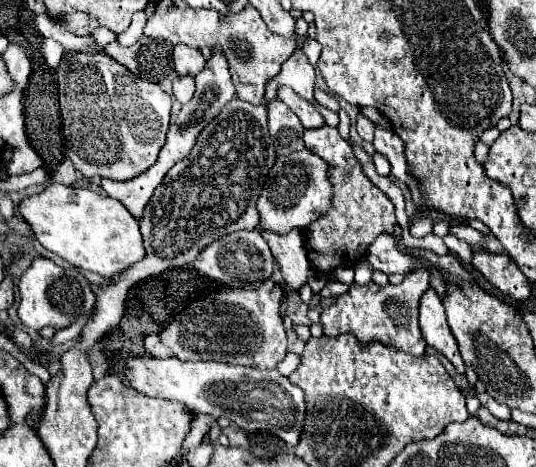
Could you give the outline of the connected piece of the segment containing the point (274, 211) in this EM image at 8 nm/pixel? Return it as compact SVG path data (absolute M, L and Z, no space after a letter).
M301 150L291 156L277 156L275 166L267 174L263 192L257 200L257 212L261 216L259 230L271 230L275 234L291 232L293 228L305 228L311 220L323 216L331 206L331 182L327 176L327 162L319 160L313 152Z

